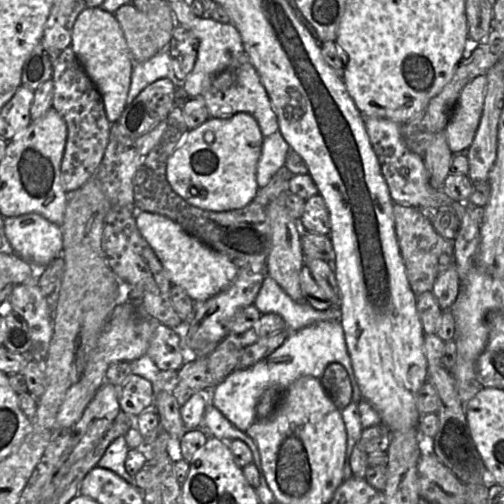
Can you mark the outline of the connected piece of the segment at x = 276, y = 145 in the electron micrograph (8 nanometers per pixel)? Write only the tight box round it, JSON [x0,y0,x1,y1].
[257,130,290,188]

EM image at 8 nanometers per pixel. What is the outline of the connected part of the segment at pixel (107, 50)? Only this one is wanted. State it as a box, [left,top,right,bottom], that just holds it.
[70,7,134,122]

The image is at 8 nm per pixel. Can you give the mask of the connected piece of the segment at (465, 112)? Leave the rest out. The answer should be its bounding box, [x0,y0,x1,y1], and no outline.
[445,75,486,153]

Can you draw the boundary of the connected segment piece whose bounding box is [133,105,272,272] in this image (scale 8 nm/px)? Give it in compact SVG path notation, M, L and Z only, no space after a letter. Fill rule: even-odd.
M175 105L168 115L167 128L159 143L147 154L134 176L133 189L136 209L170 218L179 224L188 234L226 255L238 268L250 268L254 272L265 271L267 260L272 249L272 228L267 206L252 201L247 206L236 210L223 212L204 210L189 204L179 196L169 184L166 175L168 159L179 147L181 140L187 137L189 131L190 129L186 124L183 114L183 105Z

